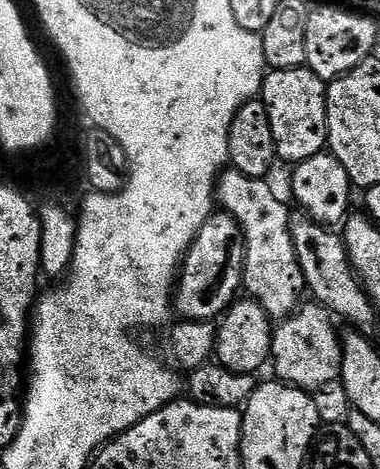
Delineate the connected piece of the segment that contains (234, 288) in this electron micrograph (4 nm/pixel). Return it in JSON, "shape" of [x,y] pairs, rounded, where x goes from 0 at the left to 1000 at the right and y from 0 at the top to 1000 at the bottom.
{"shape":[[[558,452],[550,469],[518,495],[508,520],[492,531],[476,582],[455,620],[455,652],[484,680],[542,687],[595,670],[600,652],[621,642],[639,608],[639,557],[645,516],[639,490],[613,458],[595,452]]]}

